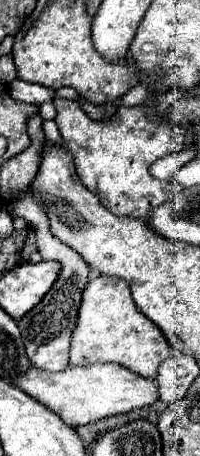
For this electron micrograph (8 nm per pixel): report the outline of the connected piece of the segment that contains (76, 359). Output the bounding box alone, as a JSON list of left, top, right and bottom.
[70,275,174,379]

